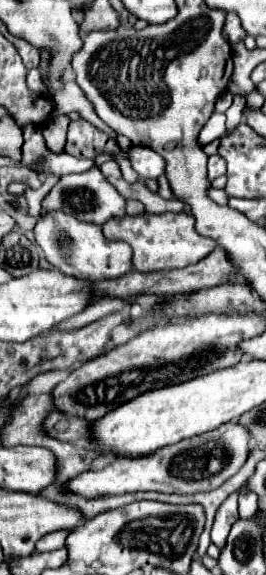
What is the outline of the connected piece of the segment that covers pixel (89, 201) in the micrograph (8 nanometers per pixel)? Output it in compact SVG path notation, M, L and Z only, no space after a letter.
M93 167L87 173L79 173L79 175L63 175L59 179L59 183L51 189L51 193L45 197L43 205L45 205L45 209L63 209L65 213L69 213L81 221L97 223L97 225L103 225L107 219L127 215L125 197L121 197L117 193L117 189L103 177L99 167Z

